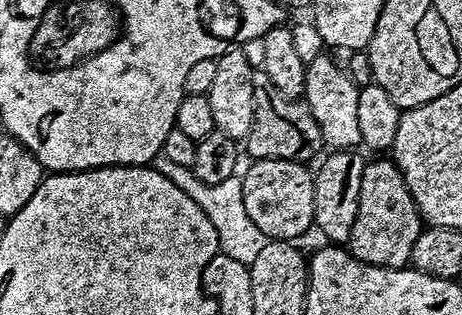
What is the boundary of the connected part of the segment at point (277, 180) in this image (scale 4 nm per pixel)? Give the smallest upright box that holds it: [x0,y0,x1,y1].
[241,158,315,240]

